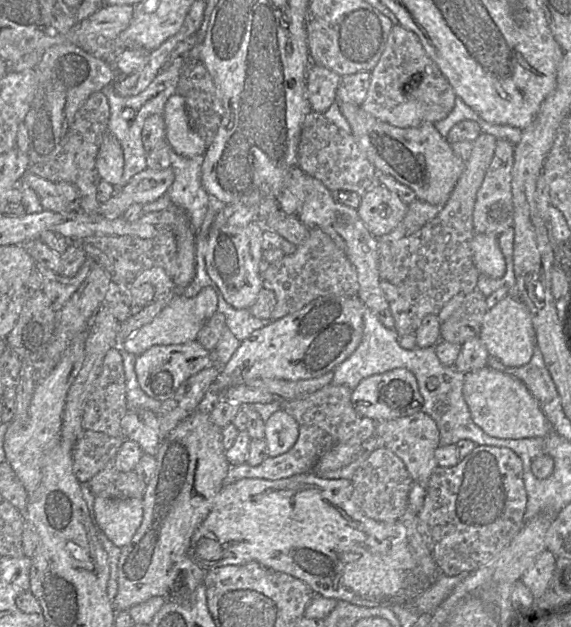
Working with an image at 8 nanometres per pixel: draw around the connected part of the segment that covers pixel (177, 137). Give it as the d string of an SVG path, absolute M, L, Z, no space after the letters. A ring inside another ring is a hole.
M173 94L167 100L164 119L166 141L176 154L187 158L205 154L208 146L191 127L181 95Z

